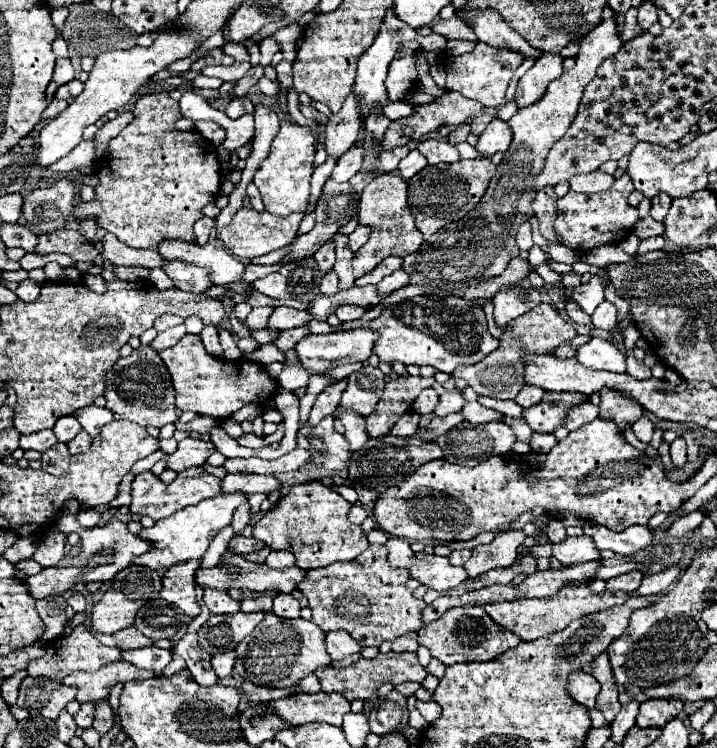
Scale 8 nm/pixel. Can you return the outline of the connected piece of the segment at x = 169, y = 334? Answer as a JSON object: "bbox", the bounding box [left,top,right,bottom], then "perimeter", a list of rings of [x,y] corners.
{"bbox":[150,324,186,352],"perimeter":[[[184,324],[174,326],[174,328],[168,328],[166,332],[160,332],[160,334],[156,336],[156,340],[150,344],[150,348],[156,350],[156,352],[160,352],[160,350],[164,350],[164,348],[170,348],[170,346],[174,346],[184,334],[186,334]]]}

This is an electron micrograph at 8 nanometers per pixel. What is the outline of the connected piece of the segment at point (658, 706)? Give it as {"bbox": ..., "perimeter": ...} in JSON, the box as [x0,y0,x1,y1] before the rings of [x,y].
{"bbox":[636,698,682,728],"perimeter":[[[678,698],[668,700],[646,700],[640,704],[636,726],[640,728],[662,728],[666,722],[678,716],[682,702]]]}

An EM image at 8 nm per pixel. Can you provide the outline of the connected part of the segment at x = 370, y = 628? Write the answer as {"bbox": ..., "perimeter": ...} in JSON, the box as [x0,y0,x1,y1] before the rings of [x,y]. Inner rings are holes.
{"bbox":[296,544,426,646],"perimeter":[[[372,544],[368,552],[352,562],[334,562],[326,568],[308,570],[296,590],[310,600],[312,622],[324,632],[346,630],[360,646],[380,646],[384,640],[392,642],[398,636],[424,628],[422,610],[426,602],[412,596],[406,588],[408,572],[392,568],[386,556],[388,548],[384,544]]]}

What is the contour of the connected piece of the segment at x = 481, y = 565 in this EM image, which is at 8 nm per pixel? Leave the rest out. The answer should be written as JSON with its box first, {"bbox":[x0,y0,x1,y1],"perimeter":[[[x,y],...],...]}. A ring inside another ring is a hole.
{"bbox":[464,530,524,578],"perimeter":[[[510,530],[504,534],[496,534],[490,544],[480,544],[472,550],[472,556],[464,564],[468,578],[476,578],[488,570],[512,566],[516,562],[516,548],[524,542],[522,530]]]}

